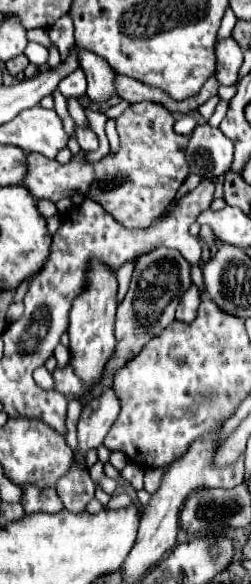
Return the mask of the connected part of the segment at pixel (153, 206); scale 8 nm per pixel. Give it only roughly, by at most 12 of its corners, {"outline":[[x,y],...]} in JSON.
{"outline":[[157,102],[117,118],[93,164],[29,154],[23,184],[81,190],[123,228],[147,228],[189,176],[189,136]]}

